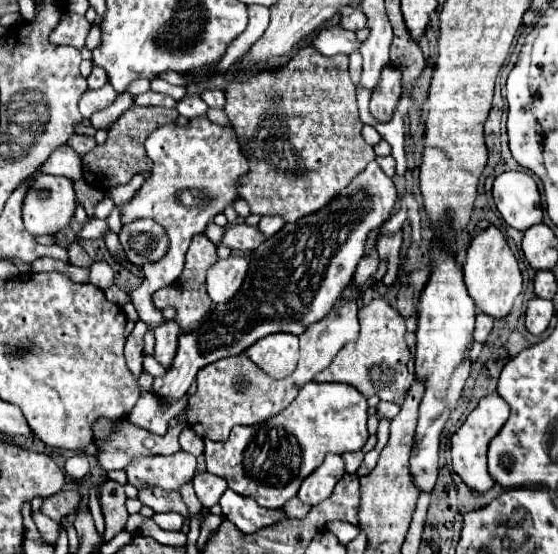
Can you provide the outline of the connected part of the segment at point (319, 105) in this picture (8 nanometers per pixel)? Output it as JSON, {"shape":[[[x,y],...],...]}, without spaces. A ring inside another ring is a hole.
{"shape":[[[306,46],[306,48],[300,48],[296,52],[296,56],[288,64],[284,64],[280,70],[284,70],[284,68],[290,68],[290,78],[266,78],[268,72],[260,72],[256,78],[250,78],[246,82],[230,82],[226,92],[224,92],[224,96],[226,96],[224,110],[230,118],[230,124],[236,130],[242,154],[250,162],[250,172],[240,178],[240,196],[250,204],[252,214],[260,214],[260,216],[278,214],[286,222],[296,222],[302,216],[308,216],[308,214],[314,214],[314,212],[322,210],[324,204],[328,204],[334,196],[338,196],[338,192],[342,188],[346,188],[346,184],[350,184],[350,180],[354,176],[358,176],[358,172],[362,172],[362,168],[366,168],[368,162],[372,162],[376,158],[376,154],[374,154],[374,148],[370,144],[366,144],[364,138],[360,136],[362,122],[358,118],[358,108],[356,108],[356,88],[354,88],[354,84],[350,80],[350,74],[348,74],[348,56],[324,56],[314,46]]]}

